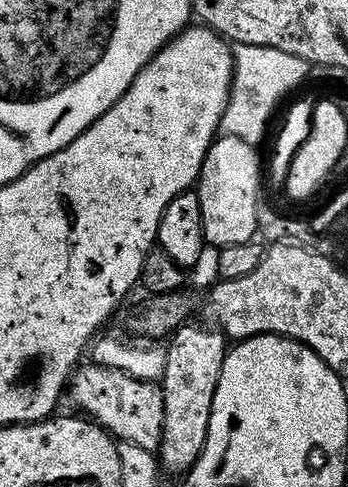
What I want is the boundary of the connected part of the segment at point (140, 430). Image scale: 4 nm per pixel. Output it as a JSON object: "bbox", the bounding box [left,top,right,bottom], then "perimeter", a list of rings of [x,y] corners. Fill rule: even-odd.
{"bbox":[67,363,165,451],"perimeter":[[[85,363],[74,372],[67,386],[67,397],[82,409],[78,410],[86,418],[96,421],[114,438],[150,451],[160,450],[161,438],[165,436],[165,408],[160,384],[141,381],[105,365]]]}

